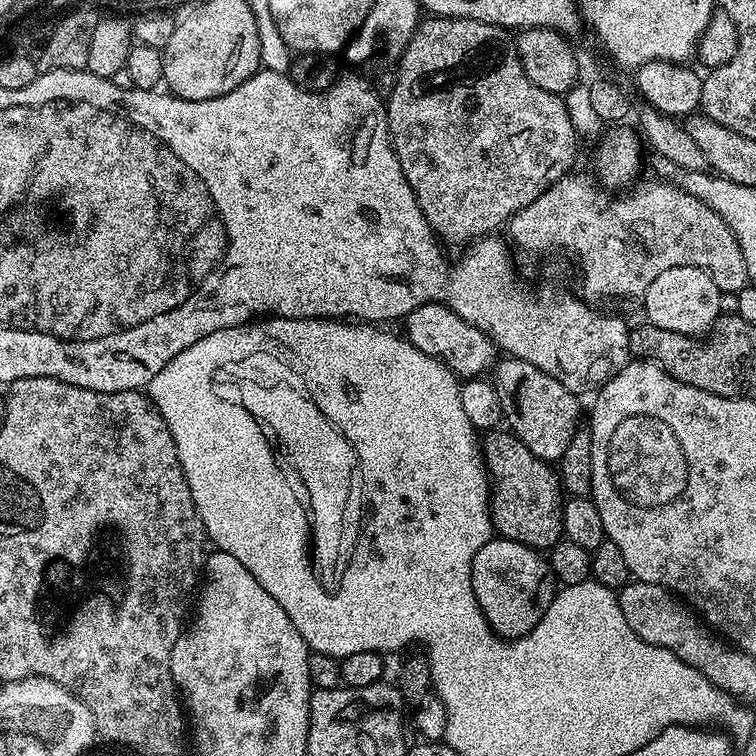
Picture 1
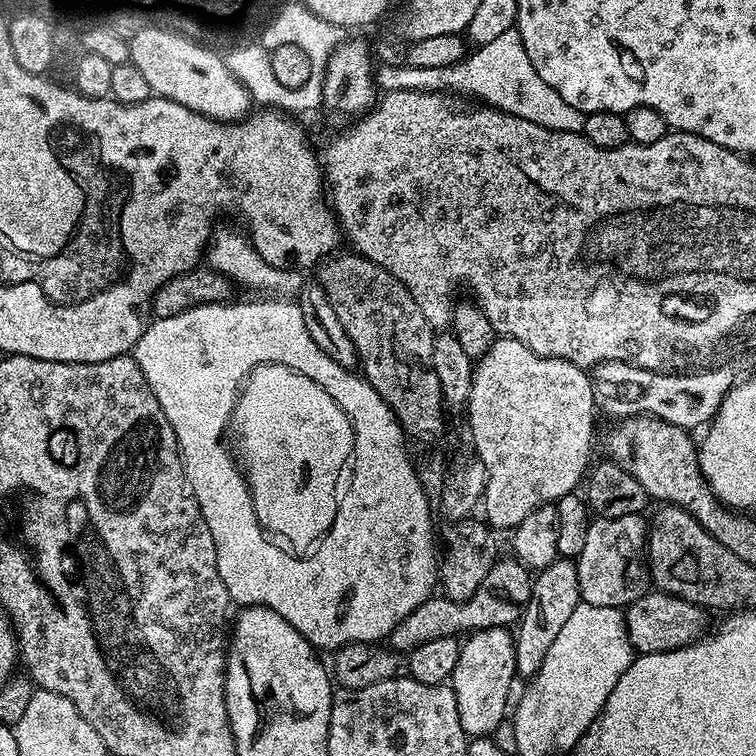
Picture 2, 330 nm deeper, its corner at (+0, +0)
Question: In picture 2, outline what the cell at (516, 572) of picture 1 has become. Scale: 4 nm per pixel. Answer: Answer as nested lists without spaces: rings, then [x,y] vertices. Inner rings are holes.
[[[507,627],[481,628],[480,631],[471,633],[461,643],[458,666],[454,666],[450,683],[454,690],[454,698],[458,702],[458,722],[462,722],[462,730],[469,738],[491,737],[495,728],[506,719],[506,713],[510,708],[508,695],[512,692],[512,679],[516,680],[517,676],[514,636]]]

